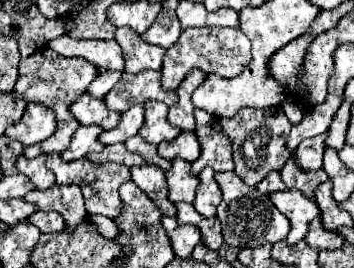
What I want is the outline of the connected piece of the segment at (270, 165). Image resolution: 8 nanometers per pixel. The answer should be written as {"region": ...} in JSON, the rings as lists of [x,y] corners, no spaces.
{"region":[[[246,107],[246,111],[238,111],[238,115],[230,119],[220,119],[224,133],[232,141],[234,149],[234,165],[236,175],[250,187],[256,187],[272,169],[282,169],[290,159],[290,151],[286,149],[286,139],[292,123],[280,111],[282,107],[270,107],[270,111],[254,111]]]}

